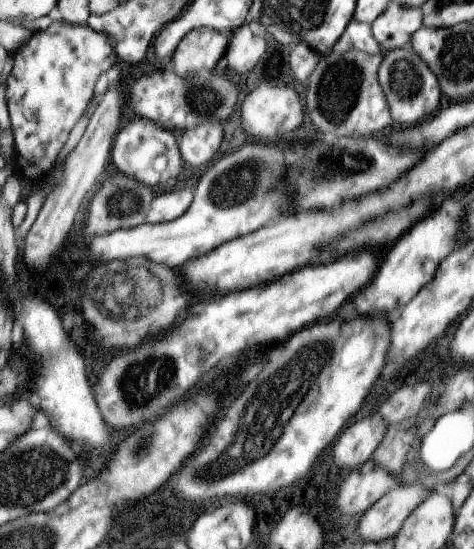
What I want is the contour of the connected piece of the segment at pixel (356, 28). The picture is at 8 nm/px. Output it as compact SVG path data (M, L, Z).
M354 19L348 22L340 37L331 45L330 51L344 53L347 49L357 49L368 55L382 54L381 47L371 36L371 24Z

